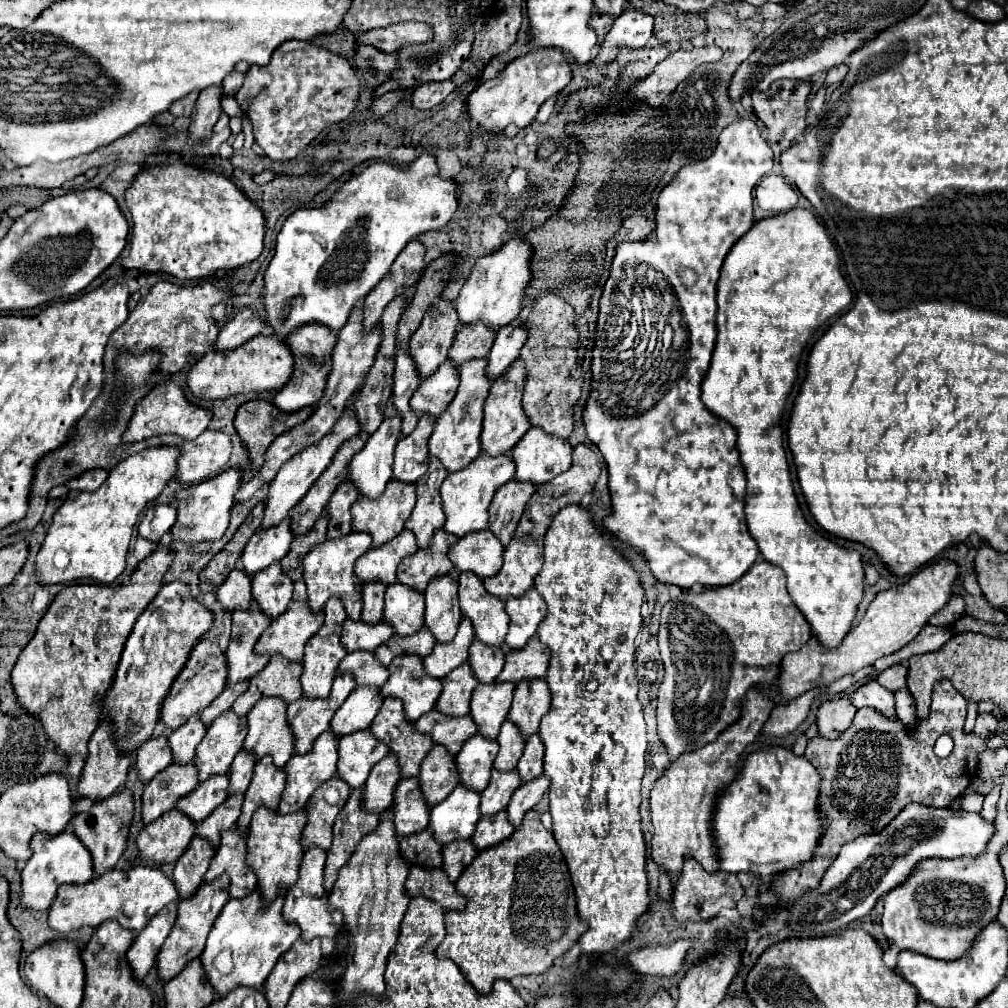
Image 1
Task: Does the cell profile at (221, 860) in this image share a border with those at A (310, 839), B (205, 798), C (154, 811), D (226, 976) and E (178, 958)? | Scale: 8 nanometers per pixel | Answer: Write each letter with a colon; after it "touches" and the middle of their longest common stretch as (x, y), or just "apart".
A: apart
B: apart
C: apart
D: touches (244, 897)
E: touches (229, 881)

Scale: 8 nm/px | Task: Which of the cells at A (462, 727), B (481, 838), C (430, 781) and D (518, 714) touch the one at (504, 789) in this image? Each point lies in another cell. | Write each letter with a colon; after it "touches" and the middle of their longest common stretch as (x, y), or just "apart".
A: apart
B: touches (493, 814)
C: apart
D: apart

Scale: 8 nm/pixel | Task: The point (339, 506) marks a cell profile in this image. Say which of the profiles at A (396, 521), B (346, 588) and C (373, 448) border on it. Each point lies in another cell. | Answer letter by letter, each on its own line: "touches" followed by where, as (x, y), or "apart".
A: touches (351, 514)
B: touches (340, 537)
C: touches (355, 486)

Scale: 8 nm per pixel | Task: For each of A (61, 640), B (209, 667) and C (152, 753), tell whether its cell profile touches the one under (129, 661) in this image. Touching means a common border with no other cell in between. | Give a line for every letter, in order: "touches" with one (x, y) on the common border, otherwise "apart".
A: touches (124, 647)
B: touches (175, 678)
C: touches (142, 743)

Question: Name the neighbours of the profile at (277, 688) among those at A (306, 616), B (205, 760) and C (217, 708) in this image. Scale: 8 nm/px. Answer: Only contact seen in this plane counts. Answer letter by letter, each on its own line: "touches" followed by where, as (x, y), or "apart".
A: touches (286, 658)
B: touches (236, 713)
C: touches (241, 694)

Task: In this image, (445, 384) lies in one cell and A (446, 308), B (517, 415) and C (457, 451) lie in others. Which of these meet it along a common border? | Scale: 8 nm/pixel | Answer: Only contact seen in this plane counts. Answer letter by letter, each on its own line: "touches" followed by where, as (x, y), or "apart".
A: touches (435, 370)
B: apart
C: touches (455, 394)

